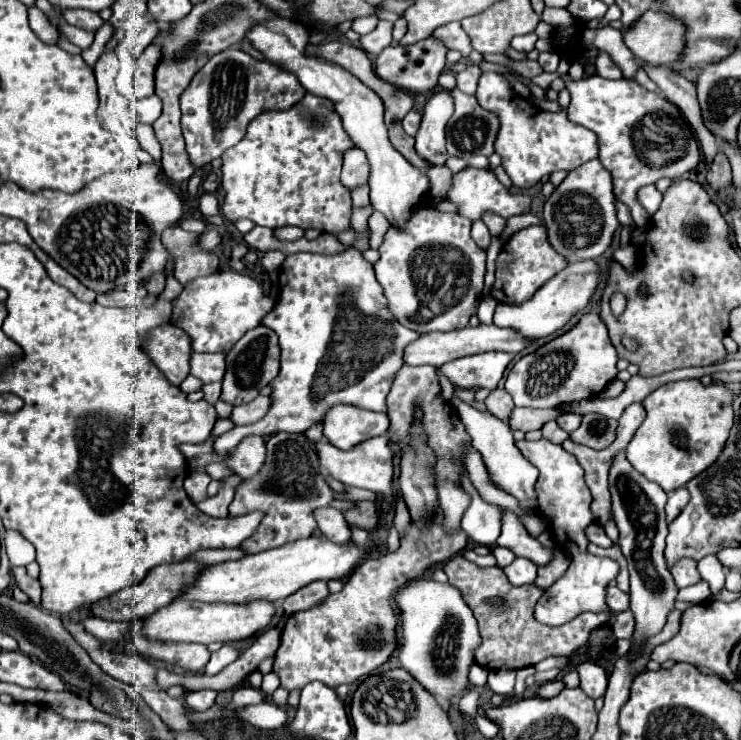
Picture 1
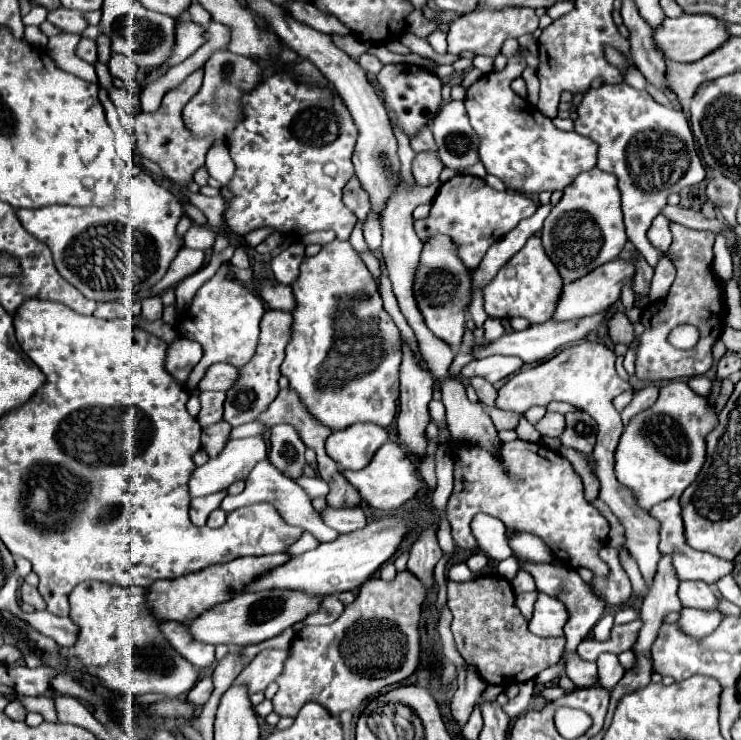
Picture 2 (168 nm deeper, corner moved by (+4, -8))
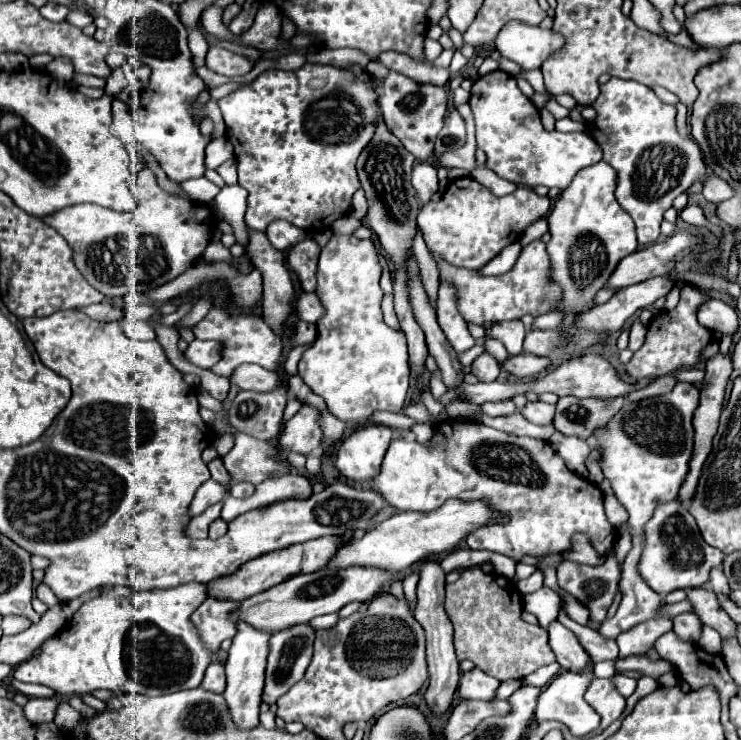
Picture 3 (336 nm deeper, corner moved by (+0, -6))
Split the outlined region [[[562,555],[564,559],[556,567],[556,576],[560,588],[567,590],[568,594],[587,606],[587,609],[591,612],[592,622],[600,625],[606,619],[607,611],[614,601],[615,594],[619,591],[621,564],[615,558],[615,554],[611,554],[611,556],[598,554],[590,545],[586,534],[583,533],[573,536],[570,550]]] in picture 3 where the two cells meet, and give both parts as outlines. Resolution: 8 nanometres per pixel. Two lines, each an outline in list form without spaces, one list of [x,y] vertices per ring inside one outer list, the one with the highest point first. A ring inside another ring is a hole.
[[[578,533],[573,536],[570,550],[562,555],[566,560],[591,566],[601,565],[606,560],[606,556],[601,556],[601,554],[598,554],[592,548],[588,537],[583,533]]]
[[[615,554],[606,556],[603,564],[597,566],[579,564],[571,560],[563,559],[557,565],[556,576],[561,589],[567,590],[568,594],[577,598],[578,602],[587,606],[591,612],[591,620],[600,625],[606,619],[607,611],[609,610],[615,594],[619,591],[620,574],[622,566],[615,558]]]

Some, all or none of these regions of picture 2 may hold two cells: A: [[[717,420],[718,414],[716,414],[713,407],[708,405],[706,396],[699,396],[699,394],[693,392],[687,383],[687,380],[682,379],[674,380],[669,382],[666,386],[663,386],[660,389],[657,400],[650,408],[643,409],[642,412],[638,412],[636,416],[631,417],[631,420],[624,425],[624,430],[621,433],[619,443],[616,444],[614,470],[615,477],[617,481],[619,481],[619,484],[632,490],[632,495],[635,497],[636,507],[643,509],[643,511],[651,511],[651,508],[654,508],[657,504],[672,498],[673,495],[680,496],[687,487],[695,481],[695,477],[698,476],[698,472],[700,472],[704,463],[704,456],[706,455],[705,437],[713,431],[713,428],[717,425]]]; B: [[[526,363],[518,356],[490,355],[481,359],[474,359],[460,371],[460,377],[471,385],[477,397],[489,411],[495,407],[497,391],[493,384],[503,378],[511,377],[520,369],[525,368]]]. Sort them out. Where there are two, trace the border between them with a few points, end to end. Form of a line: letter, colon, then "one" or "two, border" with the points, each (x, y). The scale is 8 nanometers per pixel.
A: one
B: two, border (467, 382), (474, 375), (479, 375), (492, 384)

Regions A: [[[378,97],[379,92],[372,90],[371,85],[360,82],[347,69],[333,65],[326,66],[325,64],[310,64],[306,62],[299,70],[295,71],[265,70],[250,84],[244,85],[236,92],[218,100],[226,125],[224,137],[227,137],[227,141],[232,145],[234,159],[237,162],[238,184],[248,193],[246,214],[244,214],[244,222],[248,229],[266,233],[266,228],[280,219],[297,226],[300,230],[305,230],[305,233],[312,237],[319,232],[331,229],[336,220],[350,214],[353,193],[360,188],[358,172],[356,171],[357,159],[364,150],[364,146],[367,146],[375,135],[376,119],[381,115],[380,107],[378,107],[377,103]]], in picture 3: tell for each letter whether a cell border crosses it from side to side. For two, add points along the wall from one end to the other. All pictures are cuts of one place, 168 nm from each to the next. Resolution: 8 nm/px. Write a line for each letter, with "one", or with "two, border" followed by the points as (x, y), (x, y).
A: one

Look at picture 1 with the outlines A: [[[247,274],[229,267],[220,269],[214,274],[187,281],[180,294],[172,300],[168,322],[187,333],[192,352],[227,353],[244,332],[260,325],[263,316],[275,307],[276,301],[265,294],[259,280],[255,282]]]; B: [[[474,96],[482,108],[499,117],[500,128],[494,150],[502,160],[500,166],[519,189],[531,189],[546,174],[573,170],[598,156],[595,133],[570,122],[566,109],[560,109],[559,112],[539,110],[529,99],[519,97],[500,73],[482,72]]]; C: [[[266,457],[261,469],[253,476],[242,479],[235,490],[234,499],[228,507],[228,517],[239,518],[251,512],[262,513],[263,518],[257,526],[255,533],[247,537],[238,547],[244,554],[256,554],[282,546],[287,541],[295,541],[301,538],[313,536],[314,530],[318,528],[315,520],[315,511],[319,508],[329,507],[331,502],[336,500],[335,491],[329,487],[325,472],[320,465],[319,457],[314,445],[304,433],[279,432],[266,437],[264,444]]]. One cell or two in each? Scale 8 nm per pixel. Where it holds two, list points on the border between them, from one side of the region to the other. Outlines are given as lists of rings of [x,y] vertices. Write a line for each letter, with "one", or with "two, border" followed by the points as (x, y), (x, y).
A: one
B: one
C: one

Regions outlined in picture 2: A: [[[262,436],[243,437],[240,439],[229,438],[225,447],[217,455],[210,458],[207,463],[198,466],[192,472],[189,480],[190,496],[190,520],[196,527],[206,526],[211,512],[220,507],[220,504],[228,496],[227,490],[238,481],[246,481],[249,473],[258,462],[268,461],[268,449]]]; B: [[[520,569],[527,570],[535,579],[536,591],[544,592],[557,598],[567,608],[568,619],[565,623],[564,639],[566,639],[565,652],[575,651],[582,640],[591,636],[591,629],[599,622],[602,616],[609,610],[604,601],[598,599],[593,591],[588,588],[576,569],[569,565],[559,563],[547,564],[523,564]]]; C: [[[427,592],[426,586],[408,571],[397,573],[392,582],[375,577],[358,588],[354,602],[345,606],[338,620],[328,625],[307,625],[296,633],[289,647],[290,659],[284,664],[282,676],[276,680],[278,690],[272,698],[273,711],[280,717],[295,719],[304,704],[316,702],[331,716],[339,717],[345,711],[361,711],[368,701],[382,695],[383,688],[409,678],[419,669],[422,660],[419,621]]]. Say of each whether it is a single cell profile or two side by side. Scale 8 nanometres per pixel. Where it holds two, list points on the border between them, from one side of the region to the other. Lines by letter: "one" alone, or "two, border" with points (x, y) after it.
A: two, border (226, 491), (219, 490), (209, 495), (192, 498)
B: one
C: one

